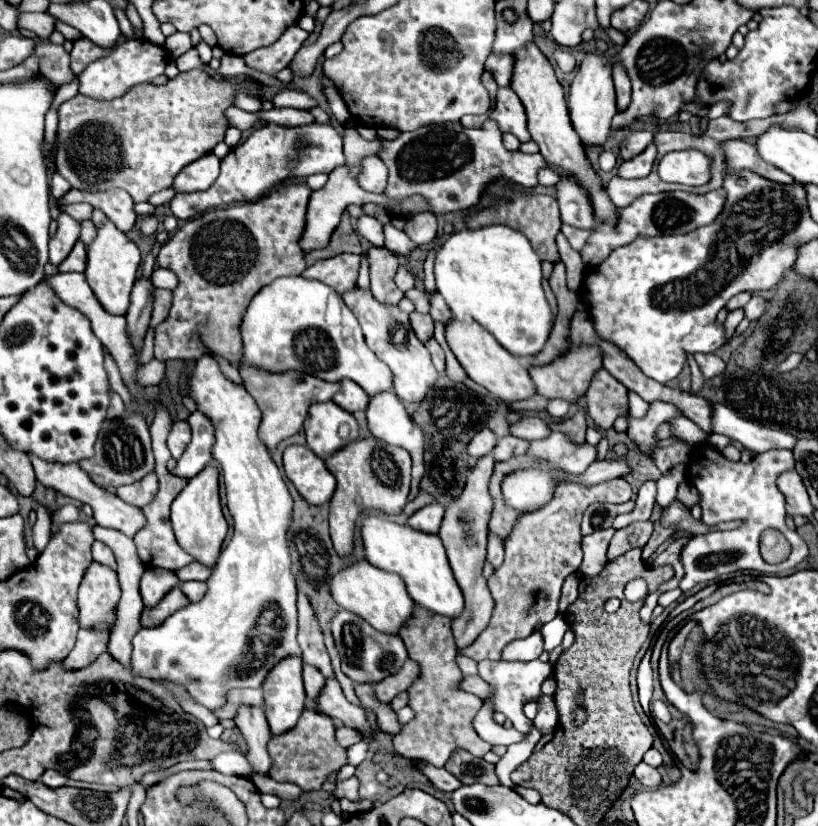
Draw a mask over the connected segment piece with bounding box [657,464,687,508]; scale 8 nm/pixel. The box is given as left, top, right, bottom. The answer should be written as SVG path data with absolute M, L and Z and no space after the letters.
M679 464L667 474L663 474L663 478L659 478L657 504L661 508L667 508L673 500L677 500L677 486L685 480L685 472L687 472L687 464Z

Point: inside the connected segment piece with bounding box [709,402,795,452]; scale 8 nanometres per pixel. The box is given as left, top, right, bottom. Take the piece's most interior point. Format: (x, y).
(725, 421)

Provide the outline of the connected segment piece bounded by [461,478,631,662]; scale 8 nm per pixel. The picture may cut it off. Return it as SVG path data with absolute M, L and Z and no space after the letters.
M625 478L595 484L583 488L577 484L561 484L555 492L555 498L535 514L525 514L517 520L511 536L505 540L505 560L487 580L491 596L495 600L493 616L489 626L479 634L479 638L461 650L463 656L473 660L499 660L503 648L517 640L527 638L537 624L551 622L559 610L559 596L563 580L577 572L583 552L581 552L581 516L593 502L613 502L609 498L631 498L631 486Z

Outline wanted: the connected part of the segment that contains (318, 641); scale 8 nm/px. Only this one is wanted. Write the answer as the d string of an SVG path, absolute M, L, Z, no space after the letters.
M299 594L297 608L299 608L297 640L299 640L301 652L303 652L303 662L319 668L319 672L323 672L325 678L335 678L329 654L327 654L325 644L323 644L323 630L319 628L317 620L315 620L315 614L313 614L311 604L307 602L307 596Z

